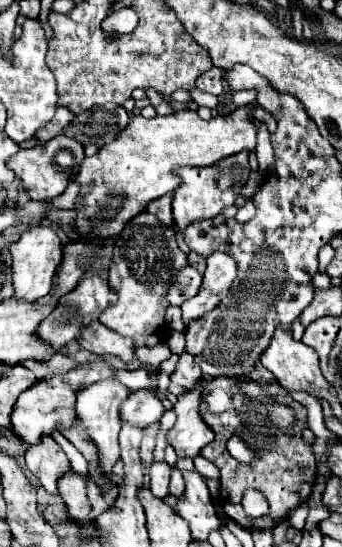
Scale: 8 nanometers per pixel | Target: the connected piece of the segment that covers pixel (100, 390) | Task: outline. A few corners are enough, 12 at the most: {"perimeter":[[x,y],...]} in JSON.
{"perimeter":[[120,381],[78,393],[76,415],[98,445],[102,483],[120,457]]}

